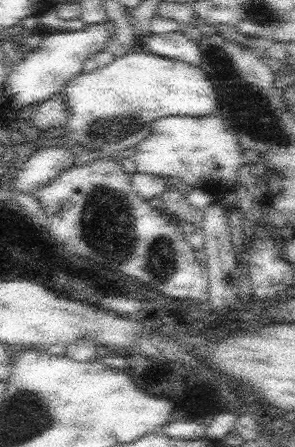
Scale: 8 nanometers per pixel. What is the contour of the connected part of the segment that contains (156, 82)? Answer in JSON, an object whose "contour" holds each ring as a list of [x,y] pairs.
{"contour":[[[148,52],[118,56],[92,74],[80,72],[76,78],[66,82],[58,96],[70,112],[62,126],[64,136],[60,136],[60,148],[74,160],[70,168],[114,160],[120,152],[138,148],[138,144],[150,136],[158,118],[214,116],[218,110],[214,86],[206,80],[200,66],[182,64]]]}

